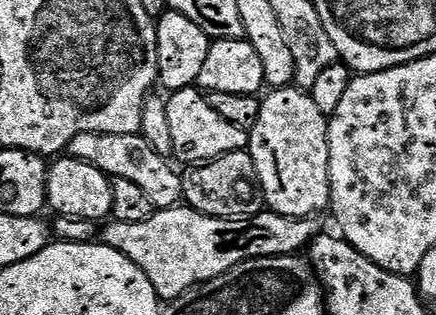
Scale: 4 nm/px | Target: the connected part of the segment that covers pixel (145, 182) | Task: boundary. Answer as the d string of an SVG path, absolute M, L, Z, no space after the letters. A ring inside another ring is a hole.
M83 133L68 144L67 152L80 161L90 163L108 174L109 178L130 179L137 187L146 191L153 210L174 209L184 200L182 176L175 173L168 164L169 158L158 155L150 143L139 135L106 135L105 133Z

